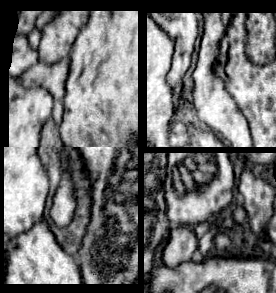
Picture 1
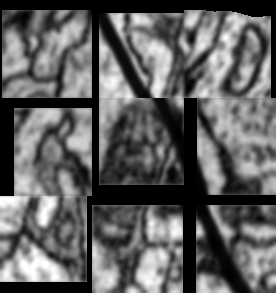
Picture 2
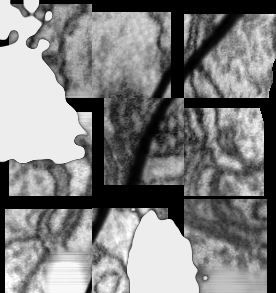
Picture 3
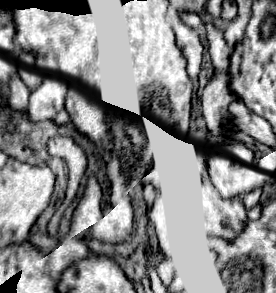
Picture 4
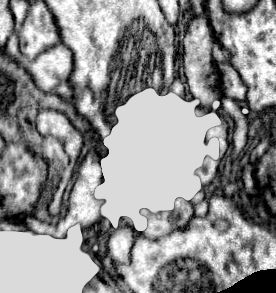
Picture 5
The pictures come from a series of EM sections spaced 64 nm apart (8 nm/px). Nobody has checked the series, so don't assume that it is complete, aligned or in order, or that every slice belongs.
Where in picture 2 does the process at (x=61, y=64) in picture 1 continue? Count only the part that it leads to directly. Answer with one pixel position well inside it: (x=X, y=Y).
(x=18, y=90)

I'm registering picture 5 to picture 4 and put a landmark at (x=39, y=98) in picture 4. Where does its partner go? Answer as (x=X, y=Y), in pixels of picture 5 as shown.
(x=33, y=68)

